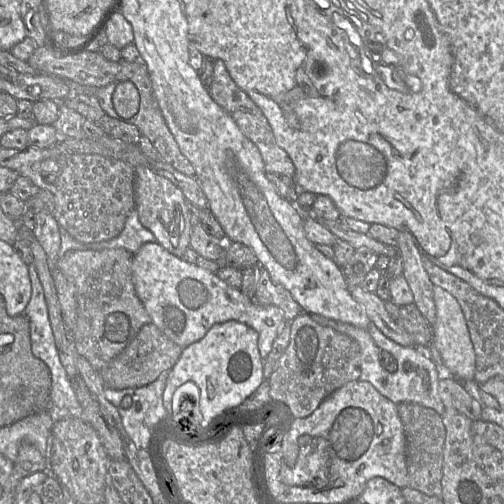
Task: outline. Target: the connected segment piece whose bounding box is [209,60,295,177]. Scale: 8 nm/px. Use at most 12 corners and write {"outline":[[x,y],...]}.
{"outline":[[213,61],[212,99],[257,146],[267,173],[294,176],[267,118]]}

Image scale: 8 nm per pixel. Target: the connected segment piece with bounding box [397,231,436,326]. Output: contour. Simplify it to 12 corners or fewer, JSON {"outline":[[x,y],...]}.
{"outline":[[399,231],[402,275],[414,304],[432,326],[434,284],[420,250],[407,231]]}

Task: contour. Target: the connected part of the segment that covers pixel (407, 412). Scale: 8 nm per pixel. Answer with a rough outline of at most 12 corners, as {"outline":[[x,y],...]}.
{"outline":[[396,404],[408,487],[441,497],[446,430],[434,409]]}

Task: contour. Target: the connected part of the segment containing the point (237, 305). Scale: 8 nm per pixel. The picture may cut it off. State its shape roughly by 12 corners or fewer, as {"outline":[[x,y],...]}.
{"outline":[[158,242],[134,253],[151,322],[181,347],[235,320],[264,359],[286,322]]}

